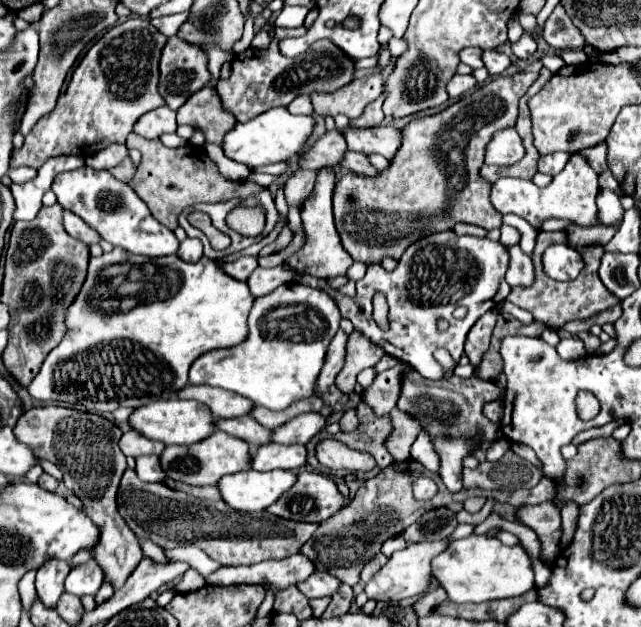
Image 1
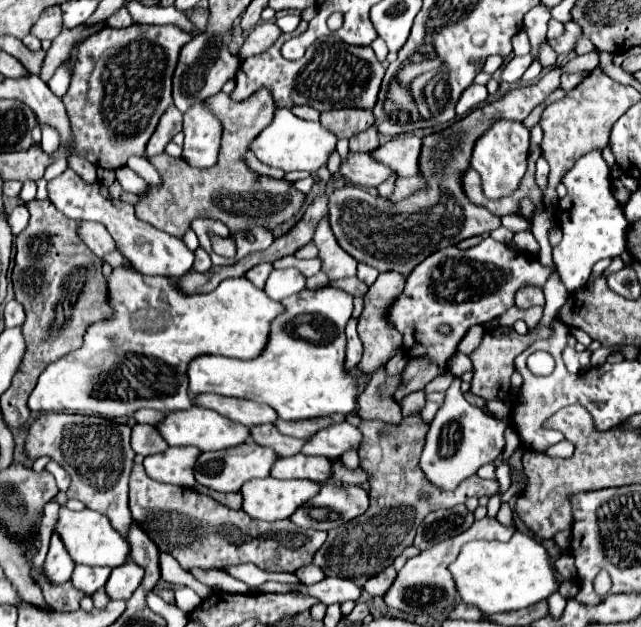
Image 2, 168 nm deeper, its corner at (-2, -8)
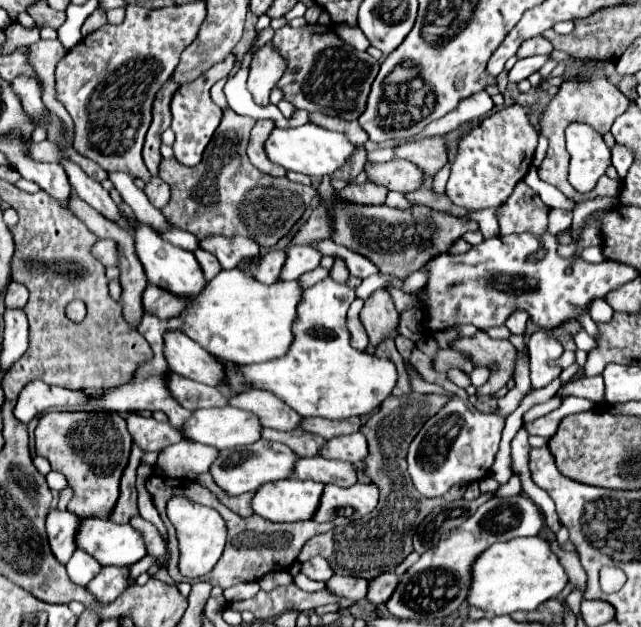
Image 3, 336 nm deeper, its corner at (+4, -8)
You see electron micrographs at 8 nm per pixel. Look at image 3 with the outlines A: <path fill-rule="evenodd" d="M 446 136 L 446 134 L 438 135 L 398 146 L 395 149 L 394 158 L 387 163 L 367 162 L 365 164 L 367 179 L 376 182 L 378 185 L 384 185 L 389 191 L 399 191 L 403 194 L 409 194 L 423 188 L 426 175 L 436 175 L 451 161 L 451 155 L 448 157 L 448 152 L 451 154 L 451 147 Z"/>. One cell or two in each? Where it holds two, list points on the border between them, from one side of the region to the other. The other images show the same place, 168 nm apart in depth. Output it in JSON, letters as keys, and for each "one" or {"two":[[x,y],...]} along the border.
{"A":{"two":[[394,157],[405,158],[417,164],[426,174]]}}

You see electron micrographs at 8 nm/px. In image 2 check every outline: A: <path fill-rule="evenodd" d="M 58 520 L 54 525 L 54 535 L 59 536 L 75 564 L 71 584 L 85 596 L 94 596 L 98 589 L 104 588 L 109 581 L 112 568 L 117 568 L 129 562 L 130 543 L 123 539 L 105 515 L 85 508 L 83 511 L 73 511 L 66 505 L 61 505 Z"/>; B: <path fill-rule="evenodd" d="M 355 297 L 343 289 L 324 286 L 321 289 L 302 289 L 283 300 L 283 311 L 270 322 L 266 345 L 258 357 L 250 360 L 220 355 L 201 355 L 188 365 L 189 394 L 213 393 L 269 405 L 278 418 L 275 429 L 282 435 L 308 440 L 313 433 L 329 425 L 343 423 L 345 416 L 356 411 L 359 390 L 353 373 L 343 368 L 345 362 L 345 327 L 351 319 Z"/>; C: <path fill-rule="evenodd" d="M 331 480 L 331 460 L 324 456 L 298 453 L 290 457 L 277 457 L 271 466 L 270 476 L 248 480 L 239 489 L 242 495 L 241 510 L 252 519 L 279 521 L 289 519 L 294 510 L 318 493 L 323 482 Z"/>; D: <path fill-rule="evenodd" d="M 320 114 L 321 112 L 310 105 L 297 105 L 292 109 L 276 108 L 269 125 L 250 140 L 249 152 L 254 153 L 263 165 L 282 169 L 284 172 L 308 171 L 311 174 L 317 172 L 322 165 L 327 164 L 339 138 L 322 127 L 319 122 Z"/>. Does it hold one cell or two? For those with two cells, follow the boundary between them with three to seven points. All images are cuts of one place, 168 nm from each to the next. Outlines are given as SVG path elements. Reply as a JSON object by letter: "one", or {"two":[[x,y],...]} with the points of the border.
{"A":{"two":[[75,564],[105,565],[111,568]]},"B":{"two":[[344,416],[340,412],[334,412],[322,416],[298,419],[278,418]]},"C":{"two":[[270,476],[274,478],[302,478],[314,480],[320,484]]},"D":{"two":[[291,109],[297,116],[305,120],[318,121]]}}

